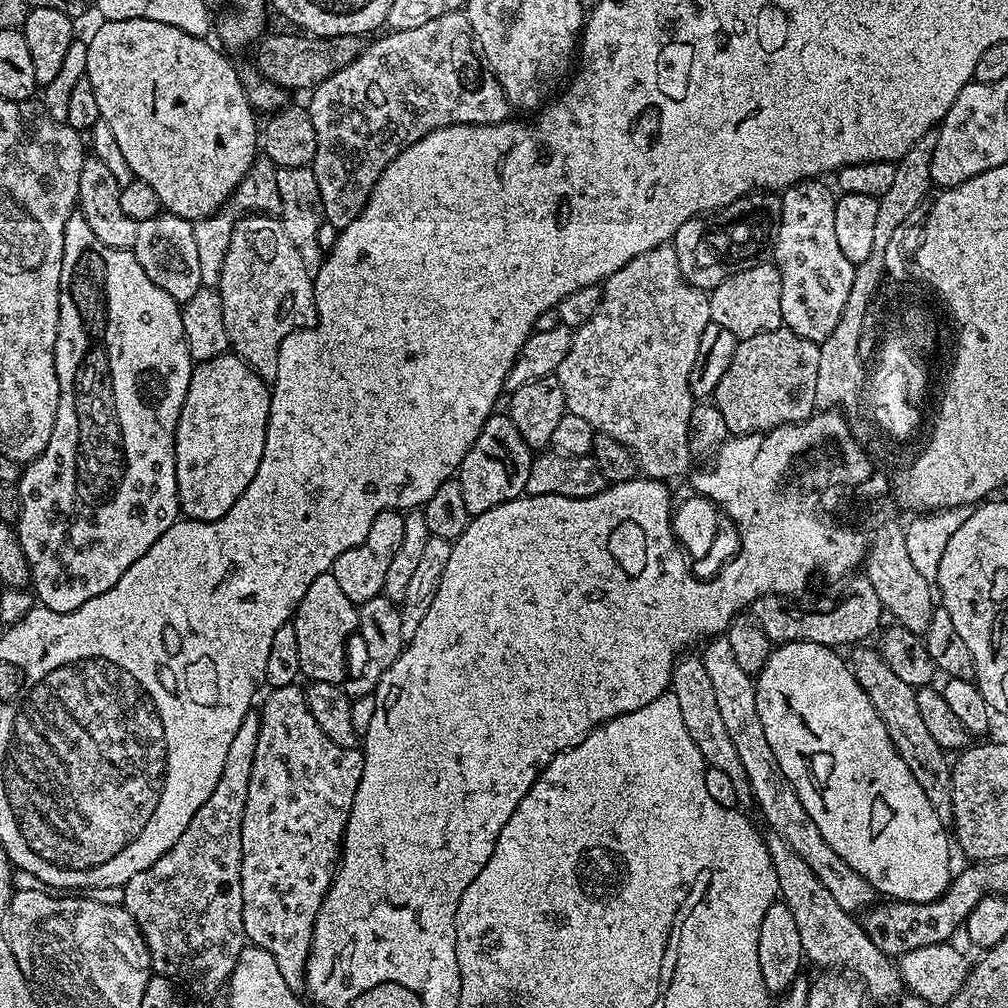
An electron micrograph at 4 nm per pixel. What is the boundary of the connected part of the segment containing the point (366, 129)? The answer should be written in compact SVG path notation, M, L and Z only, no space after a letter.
M463 11L447 12L442 14L442 18L434 18L422 26L414 26L414 30L402 30L401 32L392 30L387 34L389 36L384 36L381 40L374 41L373 44L369 43L364 49L364 53L354 62L350 62L350 66L338 70L330 78L315 85L310 92L312 97L306 100L310 122L314 122L314 138L316 139L316 149L310 167L314 178L318 178L318 194L322 194L324 219L329 225L333 224L333 229L336 230L346 227L350 222L354 222L354 218L358 218L358 214L364 209L378 178L384 173L386 166L390 162L394 162L394 158L398 158L398 154L406 145L418 142L425 134L442 126L450 124L501 124L510 116L508 99L504 97L504 92L500 88L500 83L494 78L494 74L488 71L482 63L476 42L472 39L472 27Z

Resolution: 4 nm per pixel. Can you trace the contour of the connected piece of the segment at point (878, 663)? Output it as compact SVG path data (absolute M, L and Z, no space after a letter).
M863 648L859 649L861 652L856 656L856 664L854 660L856 681L860 683L862 690L866 690L870 702L874 702L900 757L906 762L915 781L923 788L924 780L932 780L936 764L940 764L940 760L947 759L945 749L940 748L934 738L930 738L930 730L926 730L926 722L922 722L922 714L918 714L916 689L902 682L902 678L895 676L894 670L886 666L879 651L872 649L871 652L870 649Z

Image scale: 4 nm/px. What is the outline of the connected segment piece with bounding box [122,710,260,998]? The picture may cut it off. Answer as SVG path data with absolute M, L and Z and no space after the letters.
M259 711L248 712L246 718L242 718L242 726L238 726L238 734L234 734L234 742L230 742L226 766L222 766L222 778L218 778L218 786L214 786L210 798L206 798L206 802L198 806L198 814L190 818L190 826L182 830L174 846L170 846L170 850L166 850L166 854L162 854L158 862L134 874L134 878L130 878L122 888L122 907L134 918L144 935L144 941L150 950L153 973L165 976L189 997L207 998L219 993L227 985L236 959L240 956L241 949L246 946L240 881L242 810L246 806L246 790L254 764L259 729Z

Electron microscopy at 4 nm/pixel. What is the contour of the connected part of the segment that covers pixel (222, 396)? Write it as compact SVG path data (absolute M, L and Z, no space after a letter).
M215 356L199 361L193 367L190 386L182 402L174 442L180 510L187 519L217 520L227 514L230 506L238 502L238 498L242 498L246 486L250 486L254 474L258 474L258 462L262 462L271 401L269 385L240 356Z

